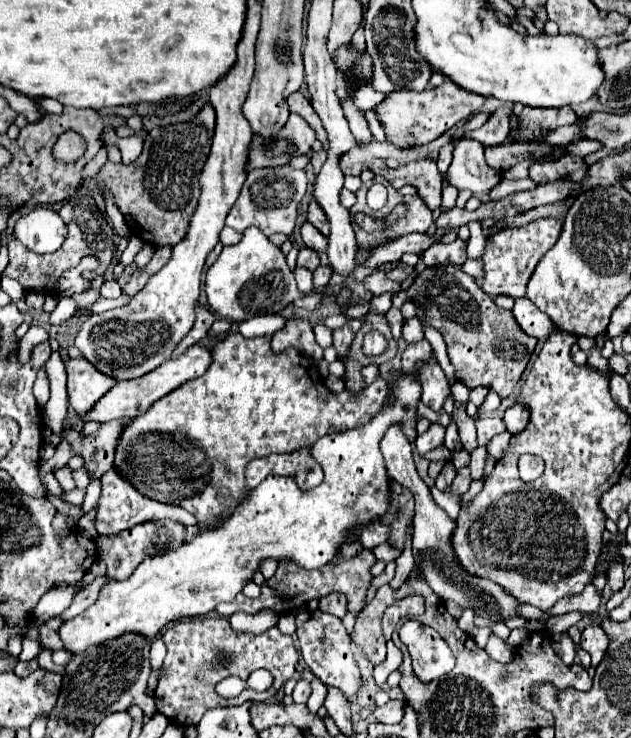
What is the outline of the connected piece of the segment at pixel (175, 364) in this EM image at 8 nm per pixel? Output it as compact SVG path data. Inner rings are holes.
M192 345L184 355L180 355L174 361L162 363L162 367L156 367L154 371L150 371L144 377L138 377L138 379L132 379L132 381L118 381L96 403L96 407L88 415L84 415L84 421L100 421L100 423L106 423L106 421L112 421L112 419L118 419L118 417L138 417L138 415L146 413L150 409L150 405L154 401L158 401L160 397L168 395L170 391L174 391L182 383L204 375L208 371L210 363L212 363L212 351L208 347L202 347L202 345Z

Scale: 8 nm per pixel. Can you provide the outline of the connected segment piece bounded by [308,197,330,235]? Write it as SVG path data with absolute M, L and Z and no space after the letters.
M312 197L312 201L310 201L310 205L308 205L308 221L310 221L316 229L320 229L320 233L330 235L330 225L326 223L326 213L322 211L322 207L318 207L318 203L314 203L314 197Z

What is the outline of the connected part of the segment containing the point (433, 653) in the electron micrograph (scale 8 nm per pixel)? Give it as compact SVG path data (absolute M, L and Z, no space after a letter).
M408 619L398 633L400 641L408 647L412 655L414 673L420 681L432 681L454 669L456 659L448 643L432 627Z

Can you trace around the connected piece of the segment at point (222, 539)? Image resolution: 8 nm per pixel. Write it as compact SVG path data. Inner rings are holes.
M406 375L400 377L398 385L394 387L394 395L388 407L382 407L382 411L366 425L350 429L350 431L340 431L326 435L318 439L318 443L312 445L310 455L320 463L324 469L324 481L314 487L302 491L296 483L294 477L280 477L280 475L270 475L264 483L260 483L250 497L234 511L230 519L226 519L218 527L208 527L204 529L196 539L184 543L180 549L146 557L138 565L138 569L126 579L126 581L108 581L96 603L92 603L84 613L76 615L70 621L64 621L58 629L58 635L64 643L64 649L70 653L82 653L86 647L108 643L110 639L118 639L118 635L134 633L142 635L144 639L152 641L164 625L170 621L178 621L184 617L196 617L196 615L208 615L214 611L214 607L222 601L232 601L244 587L244 583L252 577L252 573L258 569L260 559L272 557L276 561L282 559L294 559L300 567L304 569L320 569L326 565L334 553L336 547L340 547L346 539L346 533L350 527L356 523L368 523L374 521L376 517L384 515L388 509L388 497L390 497L390 479L386 473L386 465L380 453L380 439L384 437L388 425L392 423L402 423L404 433L410 441L416 439L416 405L420 401L420 385Z

